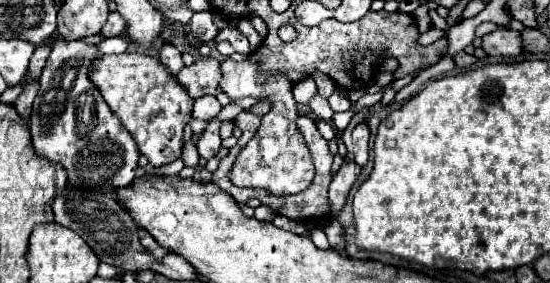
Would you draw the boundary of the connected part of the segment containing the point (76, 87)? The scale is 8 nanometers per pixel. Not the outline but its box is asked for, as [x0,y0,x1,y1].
[29,38,139,192]

